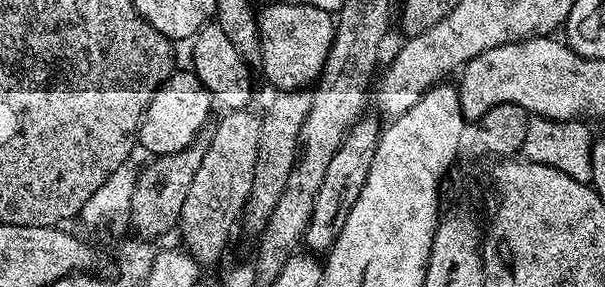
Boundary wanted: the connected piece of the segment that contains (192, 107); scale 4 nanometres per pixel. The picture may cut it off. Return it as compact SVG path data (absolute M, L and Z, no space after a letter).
M174 70L166 83L158 87L153 100L147 105L145 115L141 119L141 128L137 130L137 142L140 150L150 151L150 156L170 155L186 151L202 134L209 114L215 108L215 100L209 90L199 81L192 70Z

